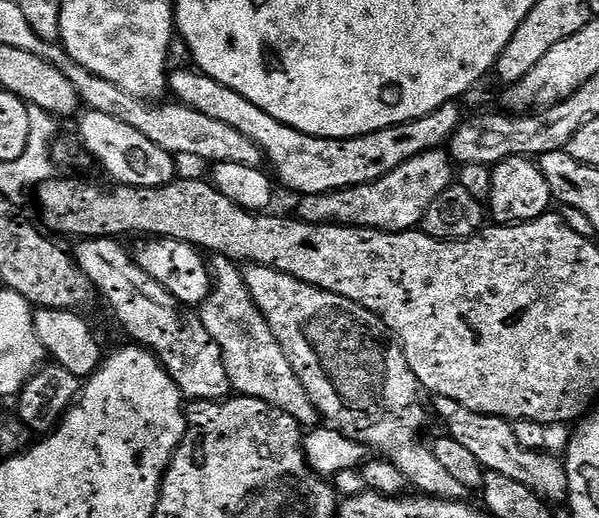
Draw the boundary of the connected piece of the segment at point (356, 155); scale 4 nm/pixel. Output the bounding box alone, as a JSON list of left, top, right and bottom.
[171,70,462,196]

